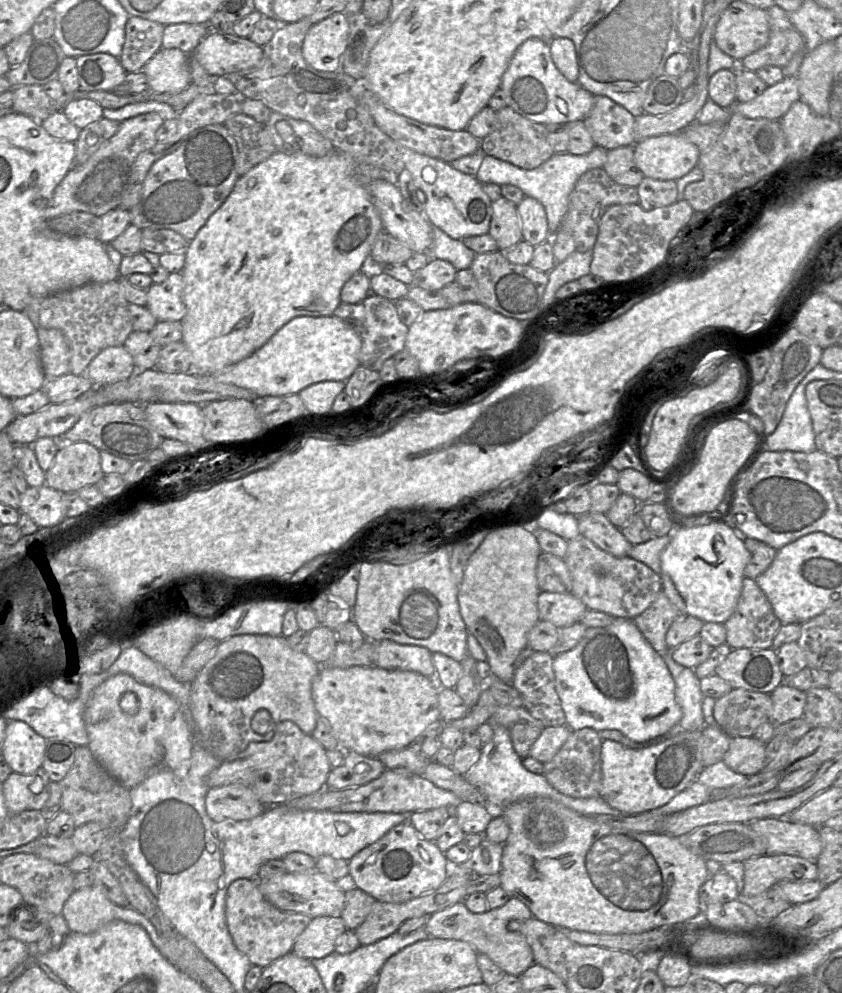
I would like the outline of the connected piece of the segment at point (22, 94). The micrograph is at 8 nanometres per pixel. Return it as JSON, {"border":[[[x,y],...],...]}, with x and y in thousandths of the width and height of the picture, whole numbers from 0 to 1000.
{"border":[[[31,86],[13,90],[17,93],[14,112],[34,117],[45,124],[64,113],[64,102],[49,86]]]}

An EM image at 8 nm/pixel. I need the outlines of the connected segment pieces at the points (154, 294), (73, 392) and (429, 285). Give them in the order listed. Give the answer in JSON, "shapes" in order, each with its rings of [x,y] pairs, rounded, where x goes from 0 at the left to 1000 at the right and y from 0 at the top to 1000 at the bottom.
{"shapes":[[[[204,274],[190,286],[175,291],[175,310],[188,323],[215,323],[221,317],[216,274]]],[[[81,376],[67,381],[55,381],[50,393],[61,406],[71,407],[95,400],[110,390],[110,386],[101,377]]],[[[511,260],[502,269],[490,274],[490,286],[504,291],[521,292],[540,282],[542,274],[542,270],[534,264],[520,260]]]]}

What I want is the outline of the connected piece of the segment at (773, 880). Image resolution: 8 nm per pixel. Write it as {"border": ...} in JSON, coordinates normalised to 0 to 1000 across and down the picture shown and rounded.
{"border":[[[901,861],[882,867],[882,871],[885,902],[901,901],[929,886],[954,889],[971,884],[968,867],[939,861]]]}

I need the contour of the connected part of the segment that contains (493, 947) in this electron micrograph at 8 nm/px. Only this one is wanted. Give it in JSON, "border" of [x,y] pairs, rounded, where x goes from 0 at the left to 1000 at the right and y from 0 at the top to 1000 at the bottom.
{"border":[[[607,903],[597,912],[575,919],[561,919],[545,908],[511,921],[504,935],[511,944],[553,949],[567,960],[578,962],[599,980],[618,983],[634,970],[633,961],[624,944],[618,939],[605,938],[603,930],[607,926],[622,928],[631,923],[627,913],[614,904]]]}

